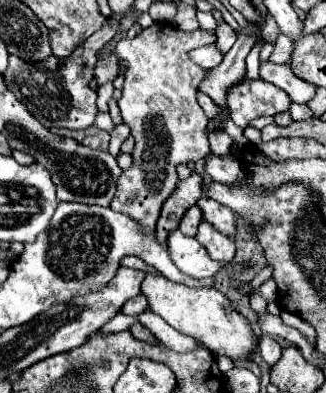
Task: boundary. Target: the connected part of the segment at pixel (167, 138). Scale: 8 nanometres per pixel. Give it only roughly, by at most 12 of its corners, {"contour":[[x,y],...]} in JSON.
{"contour":[[154,23],[116,55],[136,145],[110,207],[154,231],[176,167],[210,153],[202,29]]}

